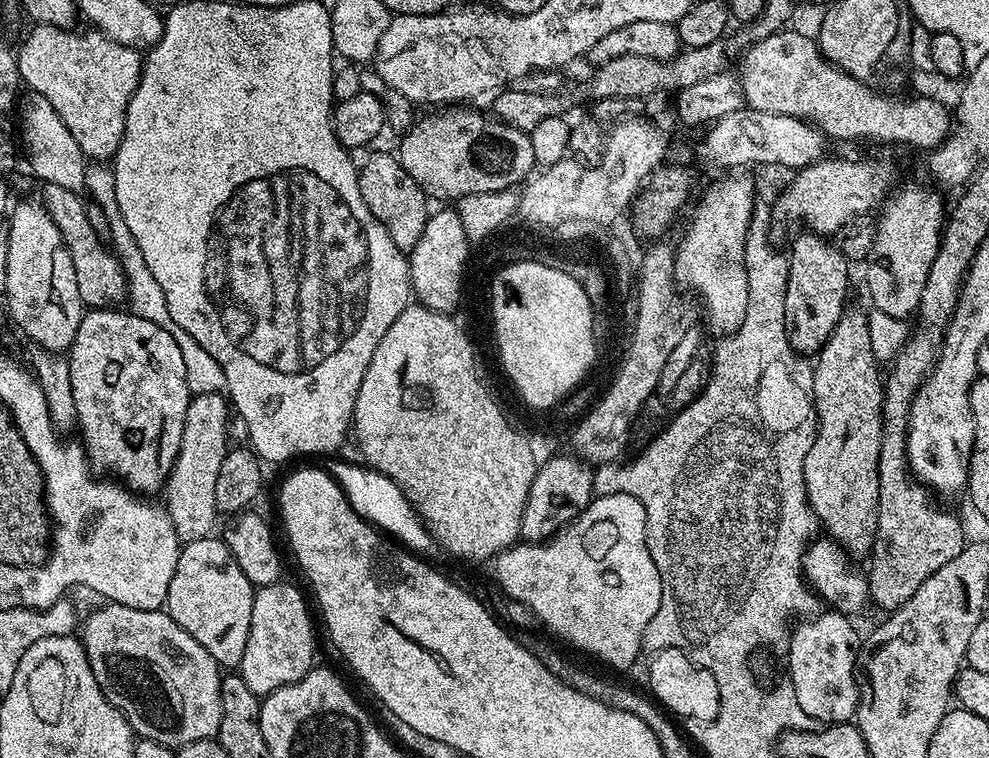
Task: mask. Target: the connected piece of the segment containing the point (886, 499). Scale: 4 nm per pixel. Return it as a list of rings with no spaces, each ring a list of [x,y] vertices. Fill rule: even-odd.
[[[885,431],[880,441],[880,501],[878,502],[878,530],[874,538],[874,546],[870,553],[872,565],[866,571],[869,601],[884,608],[885,613],[895,612],[934,574],[934,570],[942,570],[950,558],[958,558],[966,543],[964,528],[960,520],[952,512],[943,512],[938,505],[932,504],[929,493],[910,475],[906,455],[906,436],[903,431]]]

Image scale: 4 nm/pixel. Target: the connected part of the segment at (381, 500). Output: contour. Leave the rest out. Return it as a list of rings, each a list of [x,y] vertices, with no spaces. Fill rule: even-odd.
[[[332,462],[327,464],[326,470],[336,479],[336,483],[346,494],[347,501],[359,516],[367,520],[373,527],[380,529],[387,535],[392,534],[398,538],[409,551],[425,554],[434,546],[432,536],[425,527],[423,520],[416,511],[396,481],[364,464],[350,464],[348,462]],[[390,533],[390,534],[389,534]]]

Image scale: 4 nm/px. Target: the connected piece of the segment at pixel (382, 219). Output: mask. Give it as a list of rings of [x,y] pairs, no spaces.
[[[376,152],[364,165],[359,165],[358,186],[362,190],[362,202],[366,202],[370,214],[374,214],[386,234],[390,234],[394,246],[398,246],[405,254],[411,253],[413,246],[422,238],[430,215],[429,197],[425,196],[418,182],[406,174],[393,153],[391,156],[388,152]]]

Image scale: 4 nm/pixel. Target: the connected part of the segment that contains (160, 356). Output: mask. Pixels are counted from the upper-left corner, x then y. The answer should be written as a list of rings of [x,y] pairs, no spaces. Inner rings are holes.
[[[111,307],[85,311],[66,356],[70,366],[70,386],[74,386],[78,432],[84,435],[82,447],[93,473],[117,472],[128,479],[129,489],[140,494],[156,492],[159,488],[161,491],[168,483],[182,446],[184,419],[190,399],[186,386],[186,362],[182,362],[178,342],[174,342],[162,326],[128,310],[114,311]]]

